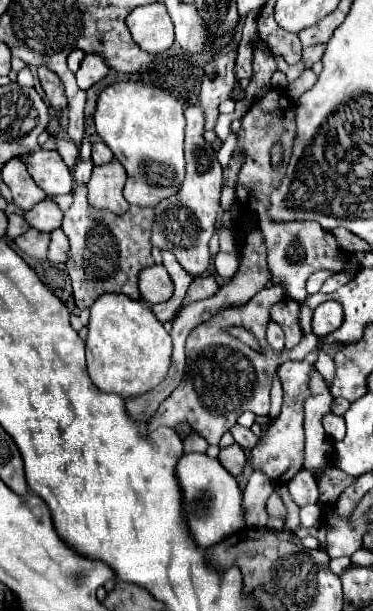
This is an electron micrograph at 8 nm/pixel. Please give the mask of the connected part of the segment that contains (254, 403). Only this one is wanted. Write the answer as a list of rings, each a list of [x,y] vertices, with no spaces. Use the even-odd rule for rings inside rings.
[[[279,285],[265,287],[247,305],[223,309],[223,311],[215,313],[209,321],[195,327],[187,337],[187,369],[185,369],[185,375],[183,375],[181,383],[177,385],[177,389],[159,405],[157,413],[151,417],[149,427],[155,429],[159,425],[175,427],[175,423],[189,423],[211,445],[219,445],[219,439],[223,437],[223,433],[229,431],[237,423],[237,417],[243,411],[253,411],[258,416],[269,415],[270,390],[273,382],[273,371],[269,369],[269,359],[273,359],[273,355],[269,357],[269,351],[273,351],[273,349],[265,341],[265,327],[269,323],[269,307],[283,297],[285,297],[283,287],[279,287]],[[229,327],[245,327],[247,331],[251,331],[255,335],[255,339],[259,339],[261,349],[255,351],[249,345],[245,345],[243,341],[239,341],[237,337],[229,335],[227,333]]]

